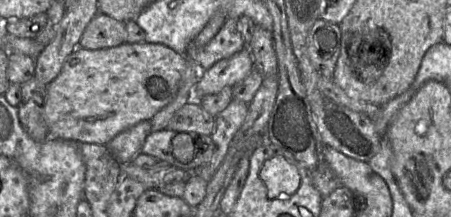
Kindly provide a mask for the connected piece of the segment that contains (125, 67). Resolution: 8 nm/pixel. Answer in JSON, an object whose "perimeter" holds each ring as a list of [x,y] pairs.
{"perimeter":[[[125,42],[97,50],[78,47],[66,58],[58,76],[47,85],[44,118],[49,138],[106,146],[120,132],[140,121],[152,119],[173,100],[186,65],[185,55],[161,43]]]}

